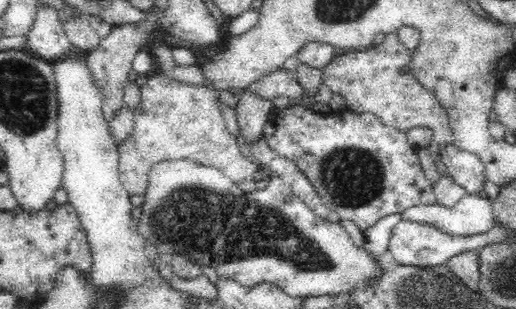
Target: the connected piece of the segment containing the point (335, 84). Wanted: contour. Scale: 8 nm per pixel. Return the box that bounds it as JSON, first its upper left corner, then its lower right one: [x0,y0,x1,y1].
[323,34,455,160]

